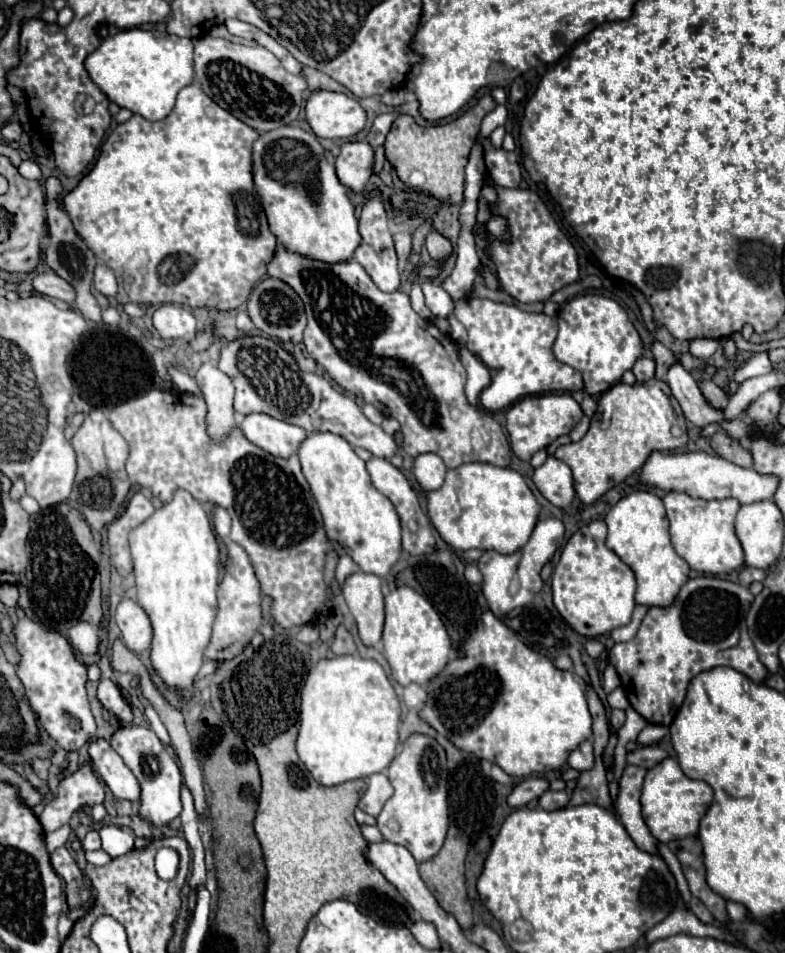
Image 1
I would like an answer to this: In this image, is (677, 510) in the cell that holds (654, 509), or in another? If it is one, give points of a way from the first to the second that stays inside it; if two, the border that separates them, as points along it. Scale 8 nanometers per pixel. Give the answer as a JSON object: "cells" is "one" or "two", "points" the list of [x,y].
{"cells":"two","points":[[662,499],[669,520],[669,535],[672,546],[676,550],[676,554],[686,560],[691,569]]}

